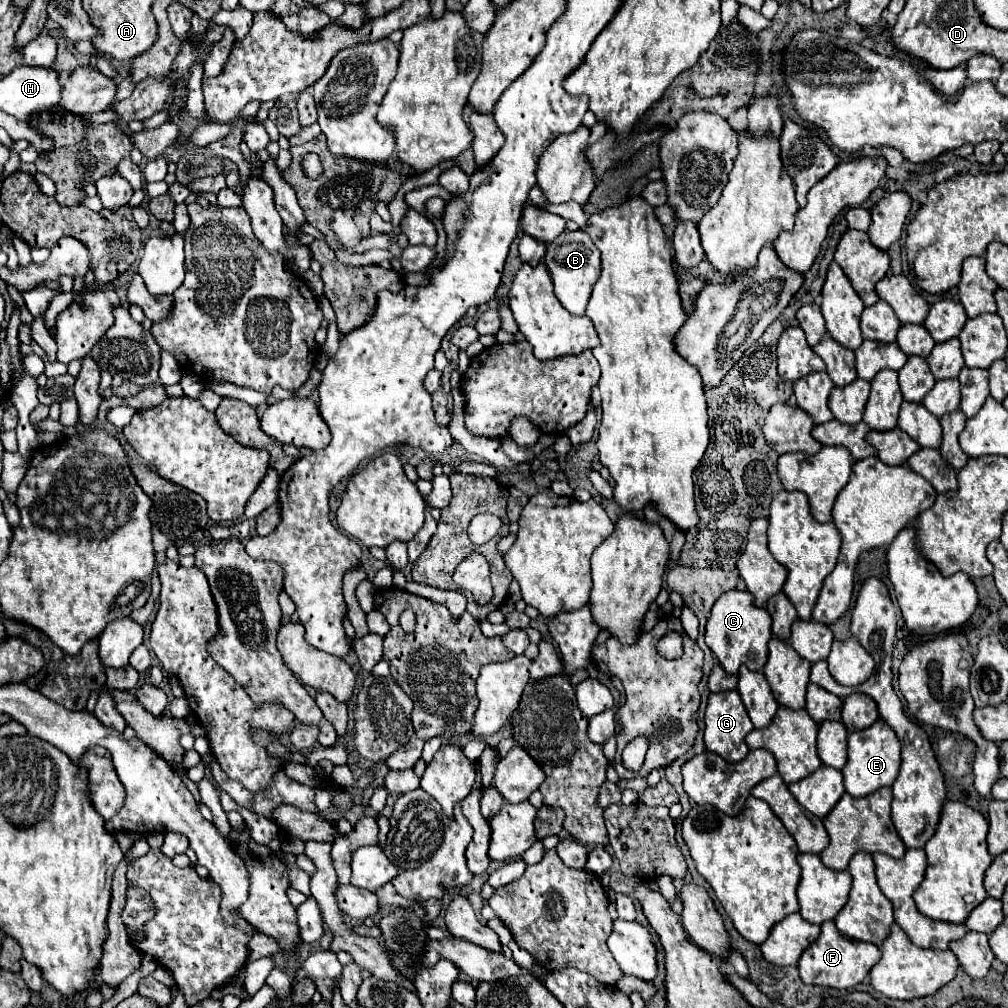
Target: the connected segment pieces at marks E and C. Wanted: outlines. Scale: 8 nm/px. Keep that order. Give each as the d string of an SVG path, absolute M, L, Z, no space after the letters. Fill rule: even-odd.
M876 720L870 728L852 732L848 736L848 762L842 768L844 774L844 788L850 796L862 798L868 796L884 786L892 786L900 768L900 742L894 730L884 722Z
M730 590L724 592L714 604L708 624L706 624L706 644L720 660L722 668L728 674L736 674L740 664L746 664L750 670L762 670L768 658L768 640L772 638L772 618L766 612L766 608L754 606L754 596L744 590Z

